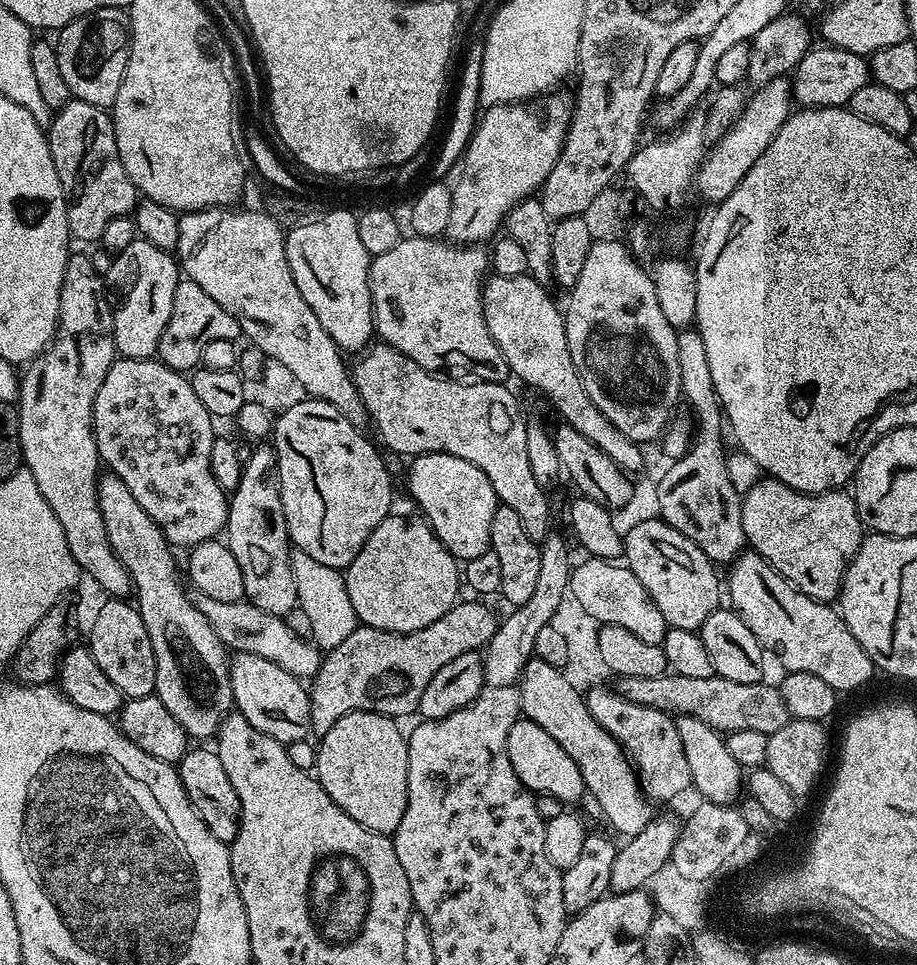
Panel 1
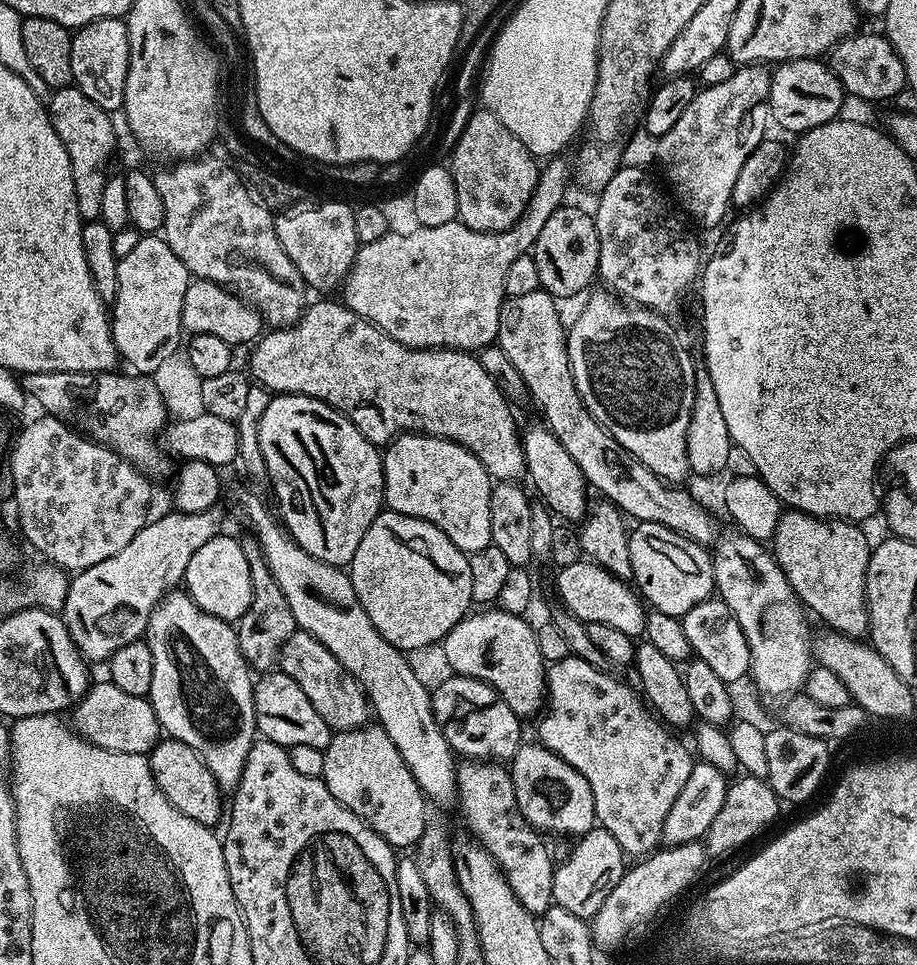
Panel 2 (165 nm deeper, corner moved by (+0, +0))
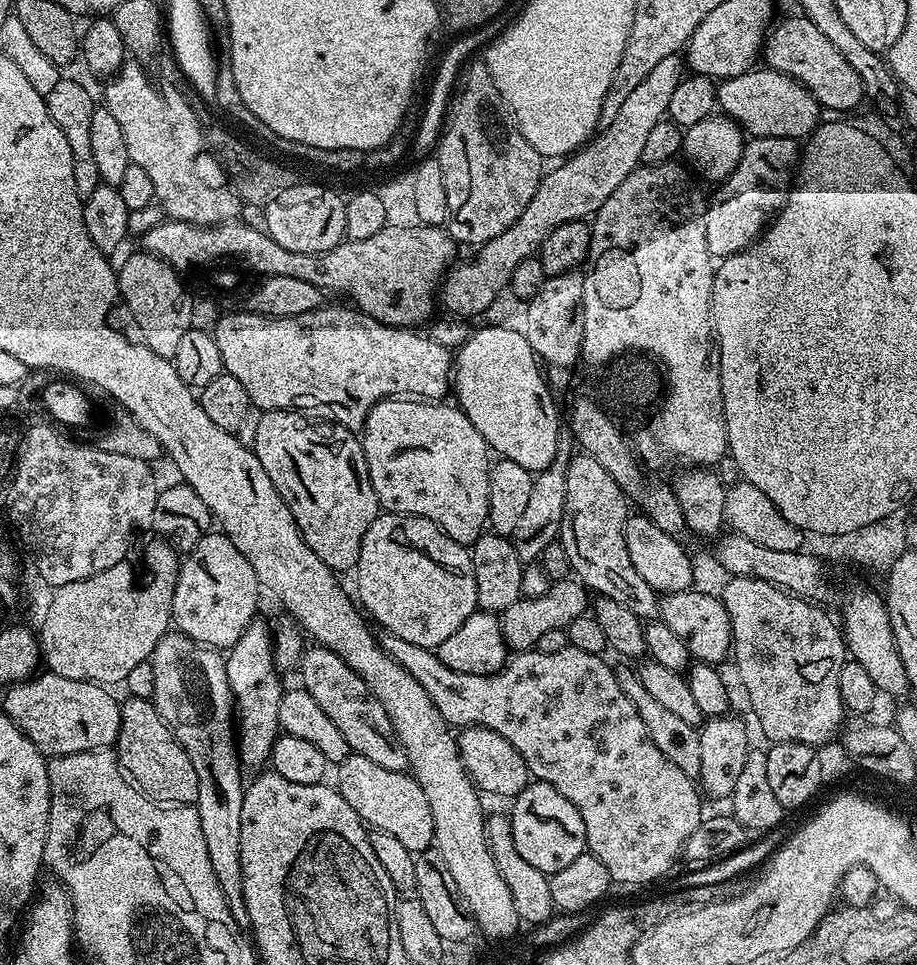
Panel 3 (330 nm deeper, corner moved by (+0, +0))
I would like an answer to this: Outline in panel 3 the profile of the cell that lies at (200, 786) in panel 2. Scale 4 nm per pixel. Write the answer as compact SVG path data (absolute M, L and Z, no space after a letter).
M128 698L120 706L120 733L114 745L116 762L120 765L125 776L135 784L150 800L165 806L178 804L195 805L198 798L198 773L194 770L194 762L190 762L190 754L182 750L170 726L158 714L156 705L151 700Z

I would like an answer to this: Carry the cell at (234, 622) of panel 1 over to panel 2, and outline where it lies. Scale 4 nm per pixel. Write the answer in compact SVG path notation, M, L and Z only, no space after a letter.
M295 631L292 637L280 648L278 661L279 671L284 672L298 686L302 686L302 694L310 698L314 710L322 714L322 722L332 728L333 733L348 732L351 728L362 728L369 723L370 705L363 688L348 671L318 642L309 632Z

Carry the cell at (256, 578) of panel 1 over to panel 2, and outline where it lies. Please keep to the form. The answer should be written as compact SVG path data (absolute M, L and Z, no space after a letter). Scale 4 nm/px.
M254 538L247 539L241 539L240 545L246 554L246 562L250 562L252 601L244 617L238 621L236 637L249 669L264 674L277 667L280 648L292 637L293 632L297 631L296 619L294 614L290 614L290 602L286 602L286 594L282 594L282 586L274 582L266 566L259 542Z

